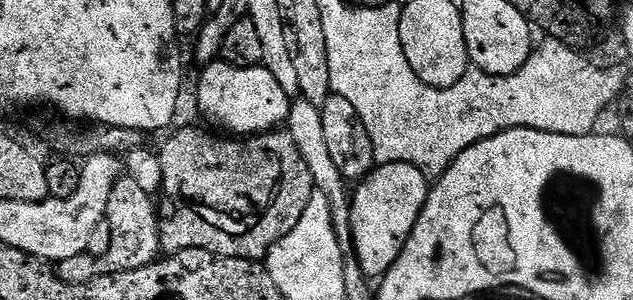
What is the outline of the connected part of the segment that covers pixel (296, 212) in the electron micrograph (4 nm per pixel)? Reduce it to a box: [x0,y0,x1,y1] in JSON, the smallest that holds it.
[158,129,314,261]

